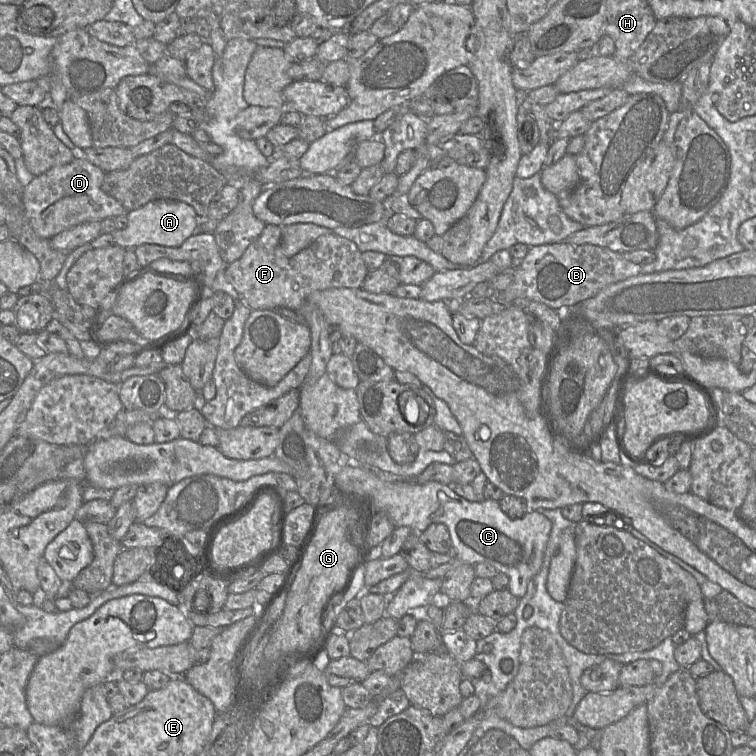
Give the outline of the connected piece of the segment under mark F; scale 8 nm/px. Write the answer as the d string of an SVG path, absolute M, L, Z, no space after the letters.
M266 224L241 258L226 266L225 277L241 295L241 301L251 310L277 311L287 307L303 317L311 333L311 365L304 385L312 385L326 373L333 354L328 336L330 324L320 308L308 301L308 296L314 291L329 288L361 288L368 269L356 244L334 232L320 236L290 258L283 254L280 242L281 227Z

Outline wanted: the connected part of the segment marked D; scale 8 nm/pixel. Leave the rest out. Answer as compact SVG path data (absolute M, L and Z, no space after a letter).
M74 158L70 163L55 166L34 176L24 188L22 202L29 224L41 238L50 240L60 232L86 222L101 222L128 212L115 198L101 189L105 172L84 158Z

